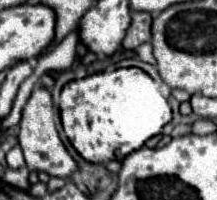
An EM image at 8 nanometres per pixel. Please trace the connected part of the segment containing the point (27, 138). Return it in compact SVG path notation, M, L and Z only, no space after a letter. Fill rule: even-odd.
M44 87L34 89L32 97L28 99L28 103L22 111L22 121L20 121L20 129L18 129L18 143L20 143L20 149L24 153L28 171L36 171L36 173L44 171L52 177L62 177L62 179L66 179L78 171L76 161L72 159L72 155L66 151L62 139L58 137L56 123L54 123L52 97L50 97L48 89L44 89Z

